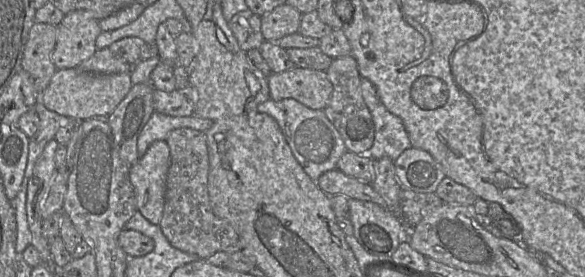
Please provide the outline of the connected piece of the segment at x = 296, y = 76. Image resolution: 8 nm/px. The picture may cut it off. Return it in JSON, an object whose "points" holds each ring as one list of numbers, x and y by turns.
{"points":[[294,67,267,78,270,99,292,98,310,109,323,110,329,103,333,86,326,71]]}

